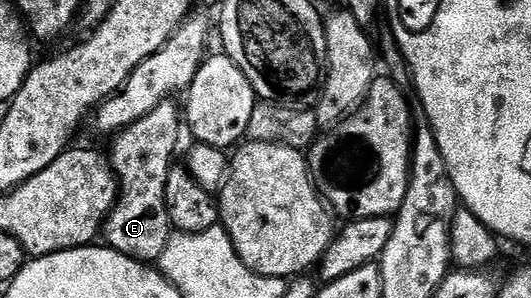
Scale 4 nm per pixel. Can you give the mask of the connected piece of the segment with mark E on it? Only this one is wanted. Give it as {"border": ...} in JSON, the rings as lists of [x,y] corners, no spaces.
{"border":[[[166,101],[151,109],[145,117],[139,117],[131,125],[112,136],[113,148],[107,151],[109,164],[117,175],[117,203],[103,228],[103,239],[114,251],[132,259],[152,264],[160,260],[171,234],[167,217],[165,190],[167,173],[174,166],[173,150],[183,131],[183,119],[176,102]]]}

